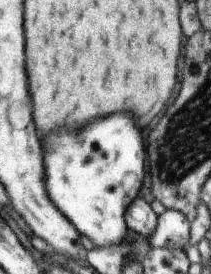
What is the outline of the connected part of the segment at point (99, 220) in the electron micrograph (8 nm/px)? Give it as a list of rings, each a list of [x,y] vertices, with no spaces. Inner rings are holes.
[[[112,113],[108,117],[92,119],[82,129],[54,129],[42,141],[42,155],[44,155],[44,173],[46,173],[46,193],[54,203],[68,217],[76,230],[84,237],[88,237],[95,247],[110,247],[122,245],[124,235],[128,233],[126,225],[126,209],[138,197],[145,176],[146,151],[142,131],[134,123],[132,113]]]

